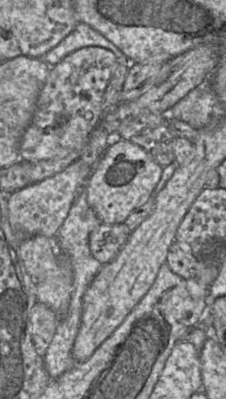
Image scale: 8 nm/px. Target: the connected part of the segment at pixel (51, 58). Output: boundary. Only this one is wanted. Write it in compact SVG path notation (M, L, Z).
M78 23L76 28L56 47L43 55L41 60L49 66L54 66L70 53L84 47L100 47L111 51L115 55L118 64L130 62L113 43L84 23Z

